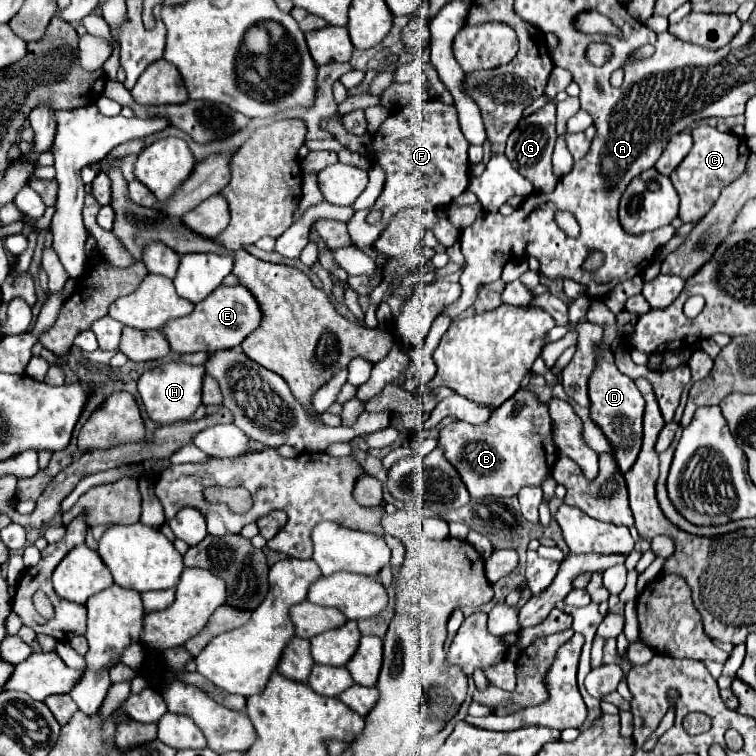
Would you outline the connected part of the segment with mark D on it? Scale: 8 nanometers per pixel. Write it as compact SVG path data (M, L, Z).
M593 300L591 308L587 312L587 318L591 322L597 324L605 324L605 332L603 332L603 340L601 344L595 346L595 368L593 374L589 378L589 398L591 398L591 418L603 428L603 432L607 434L607 438L613 442L615 446L615 456L617 456L617 464L621 466L623 472L627 472L633 464L633 460L639 454L641 448L641 438L643 438L643 408L645 408L645 400L641 396L641 392L637 390L635 382L621 374L617 370L615 364L615 356L611 352L611 342L615 340L617 332L613 328L613 312L605 306L603 300Z

